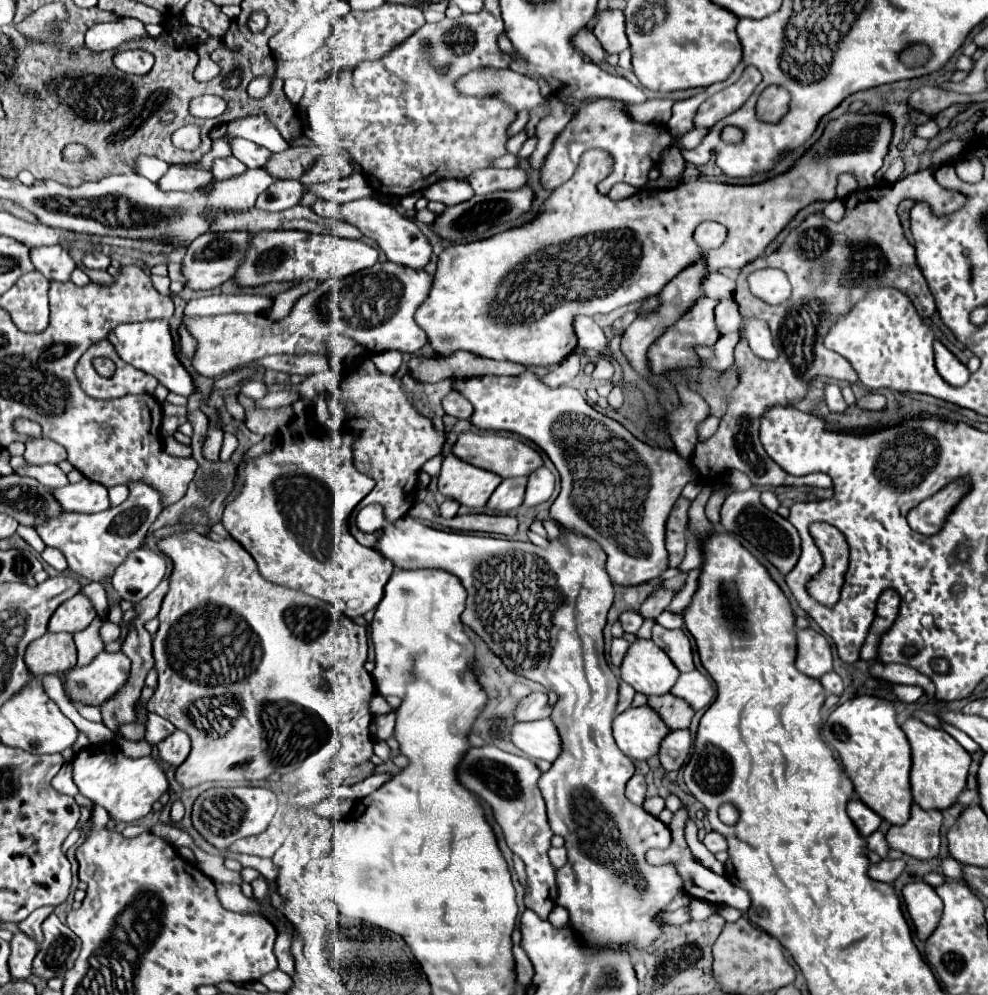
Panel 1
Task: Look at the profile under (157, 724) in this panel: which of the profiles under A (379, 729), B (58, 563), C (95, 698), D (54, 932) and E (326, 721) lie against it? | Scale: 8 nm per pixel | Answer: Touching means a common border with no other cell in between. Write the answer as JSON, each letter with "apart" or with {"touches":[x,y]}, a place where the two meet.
{"A":"apart","B":"apart","C":"apart","D":"apart","E":{"touches":[164,718]}}

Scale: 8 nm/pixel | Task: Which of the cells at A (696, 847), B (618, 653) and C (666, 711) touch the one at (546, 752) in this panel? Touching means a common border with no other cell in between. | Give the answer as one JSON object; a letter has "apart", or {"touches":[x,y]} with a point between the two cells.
{"A":"apart","B":"apart","C":"apart"}

